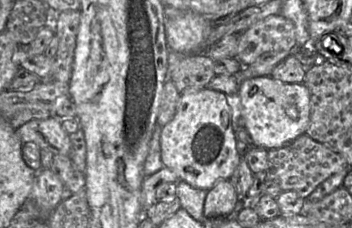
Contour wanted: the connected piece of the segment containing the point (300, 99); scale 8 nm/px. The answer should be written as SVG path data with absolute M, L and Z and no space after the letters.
M270 76L240 81L242 116L254 146L276 149L305 134L310 123L310 92L302 83L284 83Z

